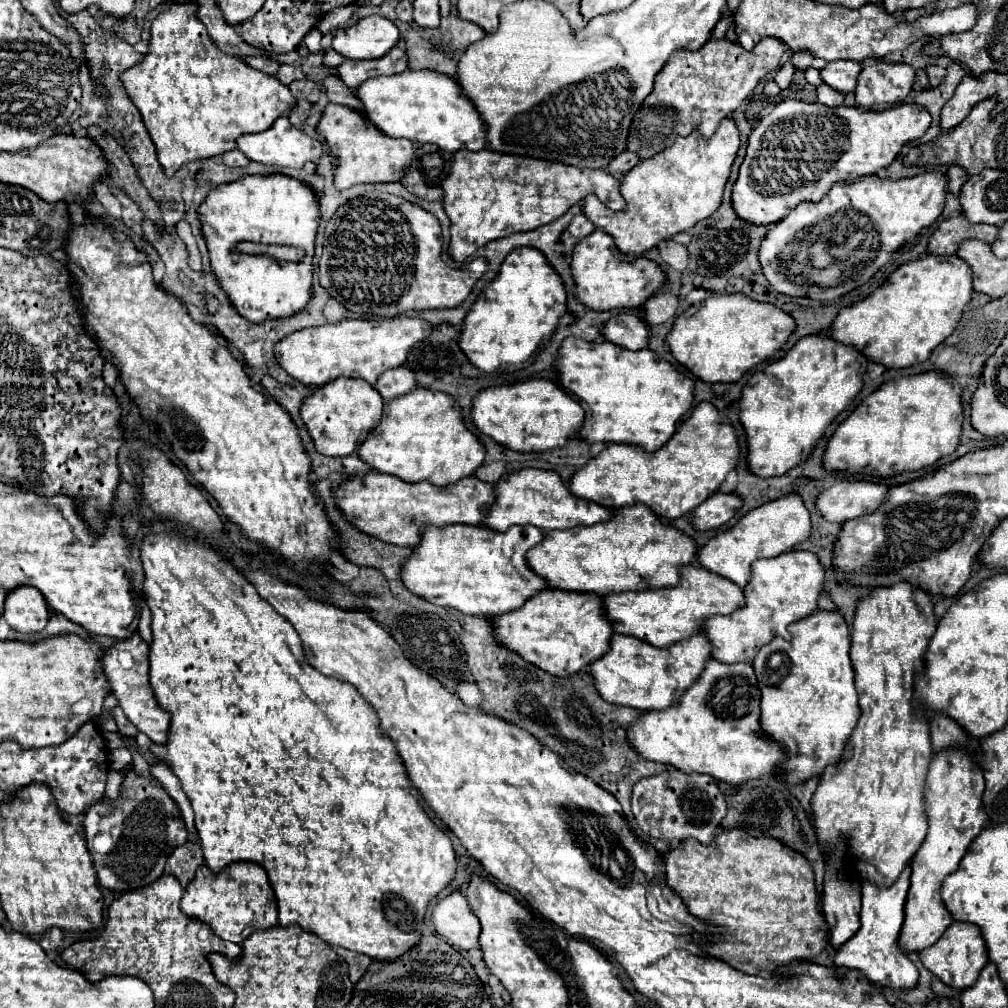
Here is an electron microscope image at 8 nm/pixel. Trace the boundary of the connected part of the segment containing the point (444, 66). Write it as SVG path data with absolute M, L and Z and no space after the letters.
M456 15L450 17L442 17L440 25L436 29L422 29L422 27L412 27L408 31L402 33L402 39L406 41L406 55L408 55L408 67L410 69L430 69L430 71L438 71L438 73L446 73L446 75L454 75L456 73L456 65L458 65L458 55L462 55L466 51L468 45L476 43L480 37L484 37L486 33L468 21L462 21Z

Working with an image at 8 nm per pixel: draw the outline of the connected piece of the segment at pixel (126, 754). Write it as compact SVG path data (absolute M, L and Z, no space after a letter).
M127 748L111 750L109 755L109 768L115 771L130 765L133 761L132 753Z

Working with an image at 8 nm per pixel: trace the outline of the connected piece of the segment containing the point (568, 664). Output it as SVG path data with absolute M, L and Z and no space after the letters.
M542 589L520 609L490 619L496 643L520 655L530 665L554 675L570 677L608 651L612 623L604 621L600 597L590 593L568 593Z

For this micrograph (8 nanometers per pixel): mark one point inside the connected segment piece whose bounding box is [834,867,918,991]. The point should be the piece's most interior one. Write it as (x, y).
(873, 951)

